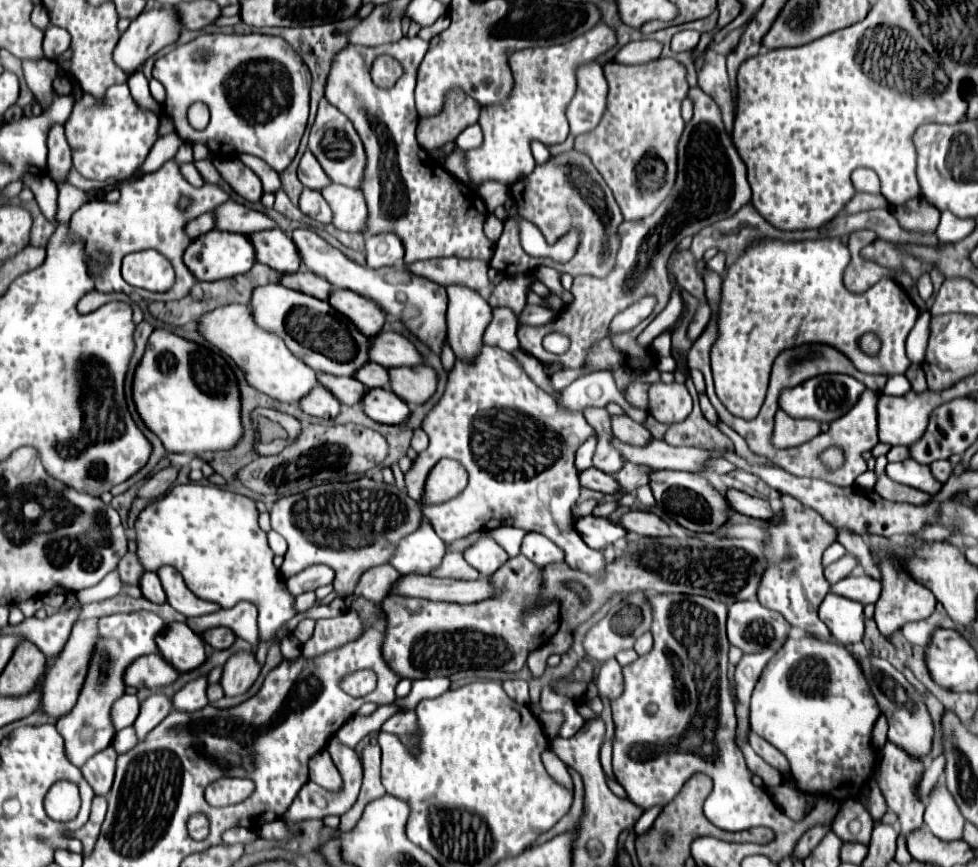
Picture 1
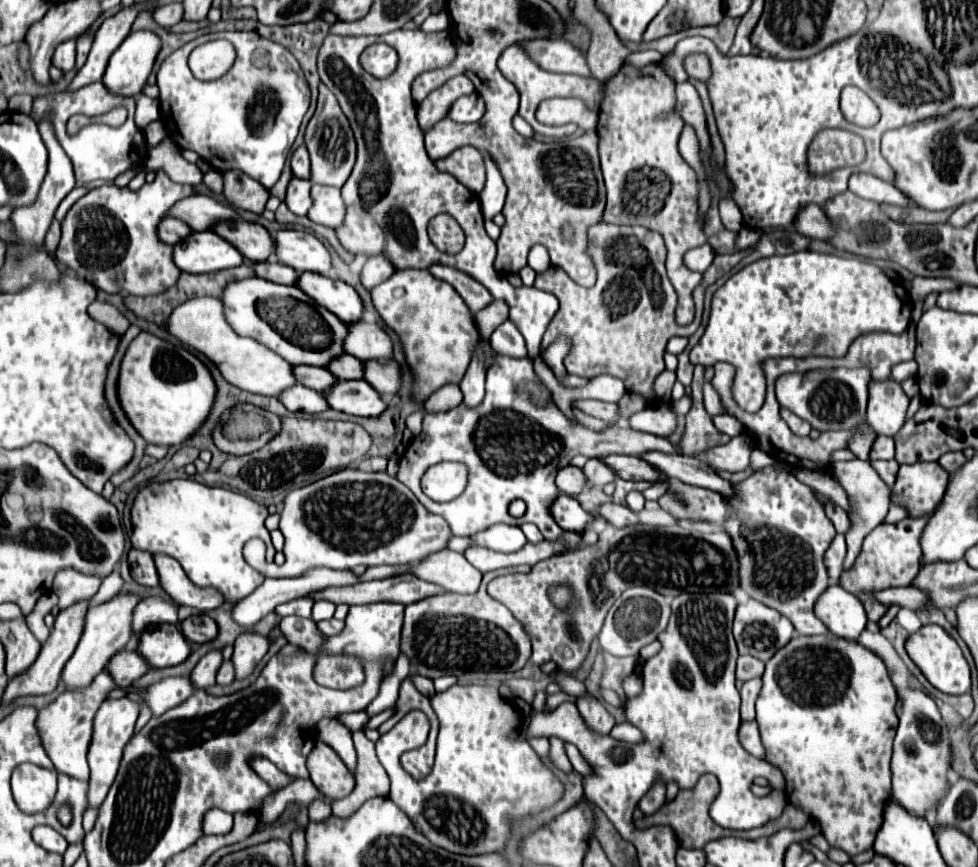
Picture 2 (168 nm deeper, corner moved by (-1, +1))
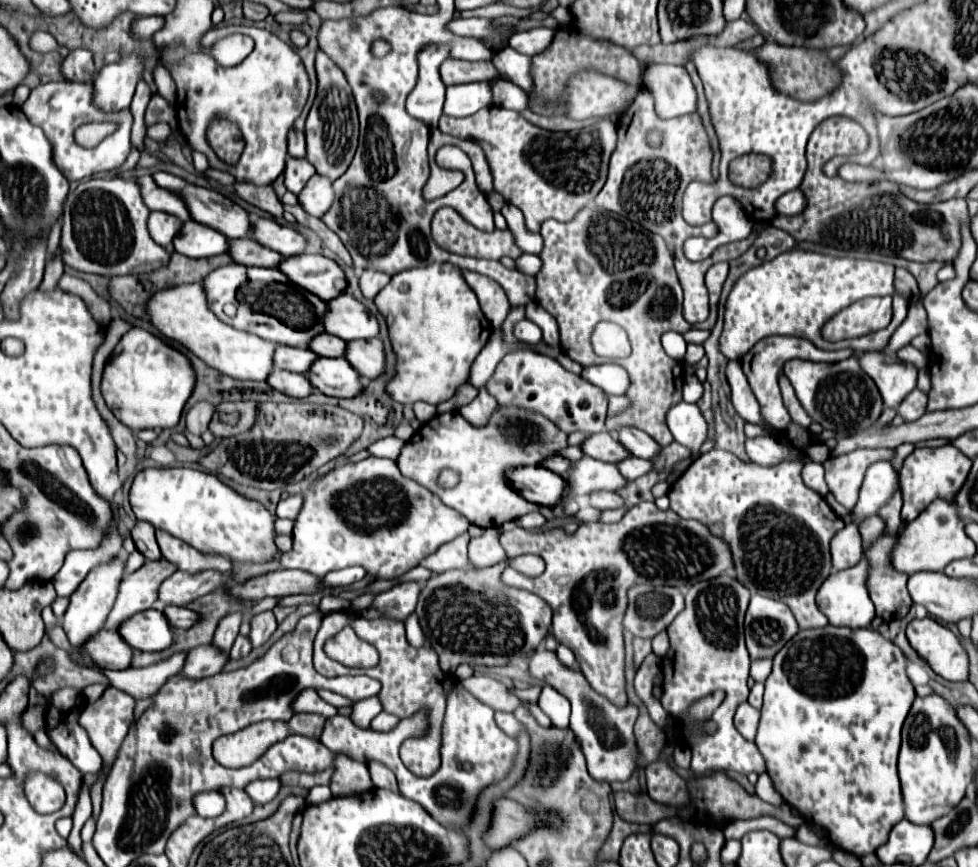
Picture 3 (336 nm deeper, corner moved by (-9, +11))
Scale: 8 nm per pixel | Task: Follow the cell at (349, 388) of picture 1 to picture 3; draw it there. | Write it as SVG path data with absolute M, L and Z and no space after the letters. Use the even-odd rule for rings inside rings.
M276 345L274 351L274 367L292 371L292 373L302 373L306 375L310 369L310 363L314 363L318 355L314 355L310 349L302 347L288 347L288 345Z

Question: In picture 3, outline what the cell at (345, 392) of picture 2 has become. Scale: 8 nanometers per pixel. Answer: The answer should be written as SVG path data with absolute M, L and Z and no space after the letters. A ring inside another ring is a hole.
M318 357L308 371L310 383L330 397L354 397L362 391L358 373L346 363L346 359L322 359Z

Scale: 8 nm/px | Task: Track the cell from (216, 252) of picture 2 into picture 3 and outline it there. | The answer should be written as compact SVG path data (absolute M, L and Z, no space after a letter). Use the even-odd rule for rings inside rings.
M186 221L180 227L180 233L174 237L174 249L192 259L226 253L226 247L228 241L222 233L194 221Z

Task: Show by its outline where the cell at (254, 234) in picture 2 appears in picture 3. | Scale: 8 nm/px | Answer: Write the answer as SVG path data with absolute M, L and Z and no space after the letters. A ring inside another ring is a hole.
M162 171L154 173L152 177L154 177L154 181L156 181L158 187L176 193L176 195L186 203L186 209L190 211L190 217L192 217L196 223L202 223L202 225L206 225L206 227L214 227L216 231L220 231L220 233L222 233L224 237L228 237L228 239L246 237L246 235L250 233L252 225L250 225L248 213L246 213L240 205L236 205L234 201L230 201L228 197L220 195L218 191L206 189L206 187L198 187L198 185L192 185L192 183L188 183L188 181L180 179L180 177L176 177L176 175L162 173Z

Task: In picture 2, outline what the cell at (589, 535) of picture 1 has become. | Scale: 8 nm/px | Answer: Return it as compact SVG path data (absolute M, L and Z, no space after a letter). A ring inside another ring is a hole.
M568 495L558 497L558 501L554 503L554 519L558 521L558 525L564 531L572 531L572 533L580 533L580 535L594 521L594 517L588 511L584 511L576 499L572 499Z

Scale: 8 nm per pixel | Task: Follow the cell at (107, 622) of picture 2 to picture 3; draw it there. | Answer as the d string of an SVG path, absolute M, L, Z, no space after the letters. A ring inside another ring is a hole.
M166 559L146 561L138 571L128 573L120 583L118 599L106 619L106 629L118 629L122 621L138 611L150 609L158 599L158 587L168 579L178 567Z

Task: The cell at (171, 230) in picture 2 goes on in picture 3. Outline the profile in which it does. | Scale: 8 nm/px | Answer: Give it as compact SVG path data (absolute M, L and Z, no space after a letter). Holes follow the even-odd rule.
M152 211L148 217L148 233L162 247L170 247L180 225L182 225L180 219L174 219L172 215L166 215L166 213Z

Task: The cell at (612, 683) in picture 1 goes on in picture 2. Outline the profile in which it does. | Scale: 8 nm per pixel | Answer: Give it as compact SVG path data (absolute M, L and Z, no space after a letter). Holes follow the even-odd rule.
M636 673L628 675L628 677L622 679L622 689L624 689L626 697L636 697L640 693L640 689L642 689L642 679Z

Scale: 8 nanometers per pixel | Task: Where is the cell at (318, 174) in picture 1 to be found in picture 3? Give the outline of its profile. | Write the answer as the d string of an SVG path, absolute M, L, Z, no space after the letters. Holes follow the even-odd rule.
M290 129L286 143L288 143L288 155L292 155L292 157L304 157L306 155L306 141L304 141L302 131Z

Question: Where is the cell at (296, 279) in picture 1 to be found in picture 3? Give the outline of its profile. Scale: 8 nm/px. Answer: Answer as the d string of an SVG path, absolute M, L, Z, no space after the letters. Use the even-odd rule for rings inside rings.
M250 237L228 239L226 253L232 257L234 263L252 265L252 267L278 267L278 263L284 259L280 253L270 251L268 247L262 247Z

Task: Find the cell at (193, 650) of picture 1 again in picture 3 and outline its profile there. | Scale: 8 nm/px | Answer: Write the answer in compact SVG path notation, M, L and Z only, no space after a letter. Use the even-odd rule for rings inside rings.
M156 609L132 615L118 627L118 633L132 649L138 651L162 651L174 641L172 627L168 625L164 613Z

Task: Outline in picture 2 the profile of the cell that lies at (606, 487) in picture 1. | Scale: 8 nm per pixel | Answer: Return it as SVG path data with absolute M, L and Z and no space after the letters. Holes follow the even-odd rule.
M568 465L566 469L562 469L562 473L558 473L558 489L562 489L562 493L576 497L584 487L588 487L588 479L584 477L580 467Z

